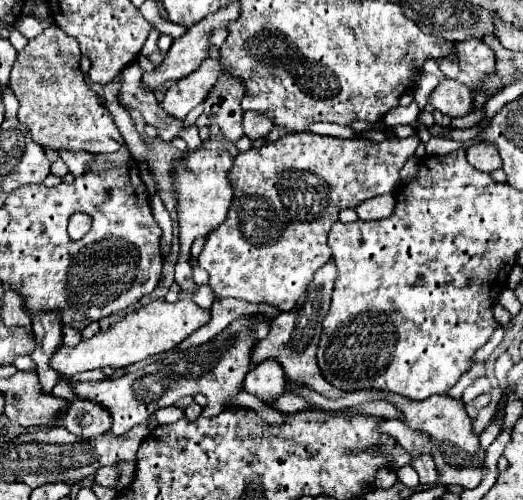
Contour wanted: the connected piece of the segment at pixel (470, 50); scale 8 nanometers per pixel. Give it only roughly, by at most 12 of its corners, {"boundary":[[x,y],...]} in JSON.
{"boundary":[[479,37],[459,45],[459,61],[437,61],[445,77],[479,91],[495,53]]}

